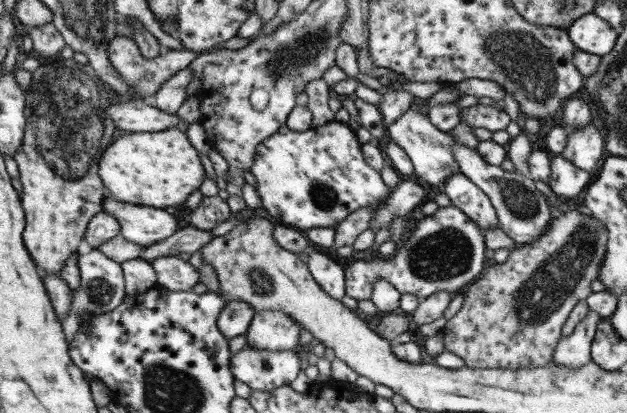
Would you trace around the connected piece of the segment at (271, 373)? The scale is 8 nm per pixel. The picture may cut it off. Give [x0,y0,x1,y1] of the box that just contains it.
[231,344,304,392]

